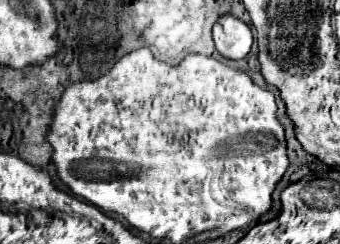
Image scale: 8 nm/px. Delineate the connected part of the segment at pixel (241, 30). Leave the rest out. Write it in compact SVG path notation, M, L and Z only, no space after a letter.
M222 16L214 24L212 36L214 36L214 44L220 56L228 60L242 60L250 52L252 32L242 20L234 16Z

